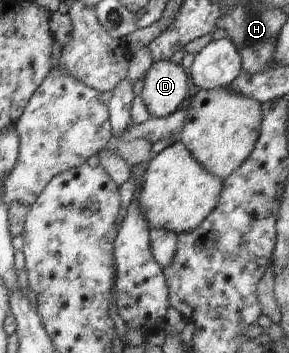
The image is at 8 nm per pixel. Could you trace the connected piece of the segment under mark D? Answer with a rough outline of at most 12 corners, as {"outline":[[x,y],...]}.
{"outline":[[154,63],[142,81],[152,117],[176,112],[188,94],[188,71]]}

